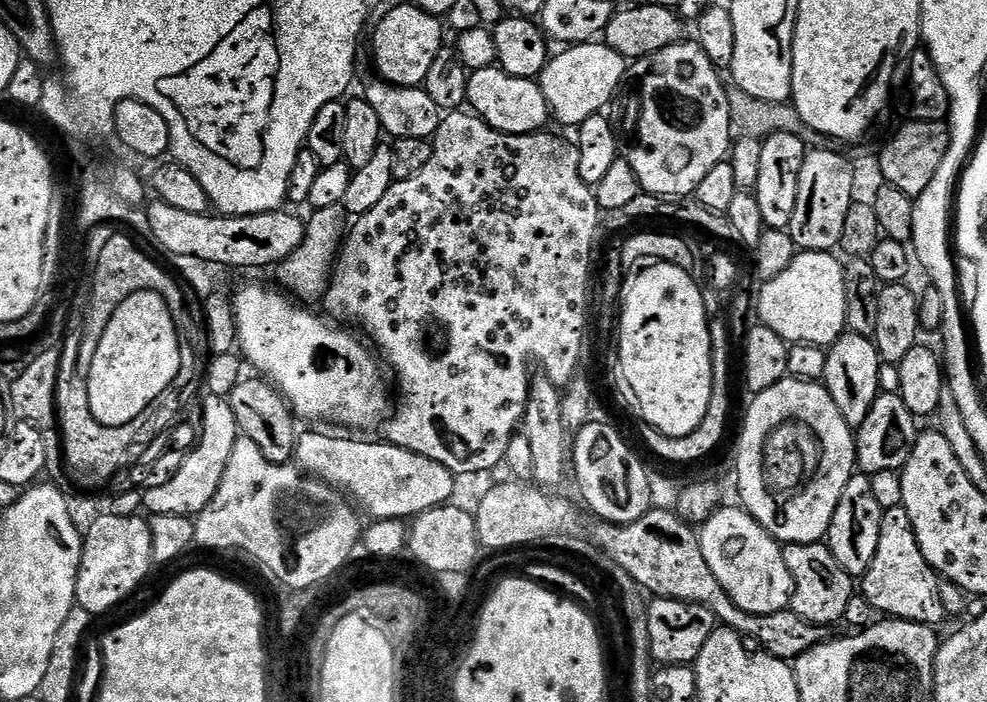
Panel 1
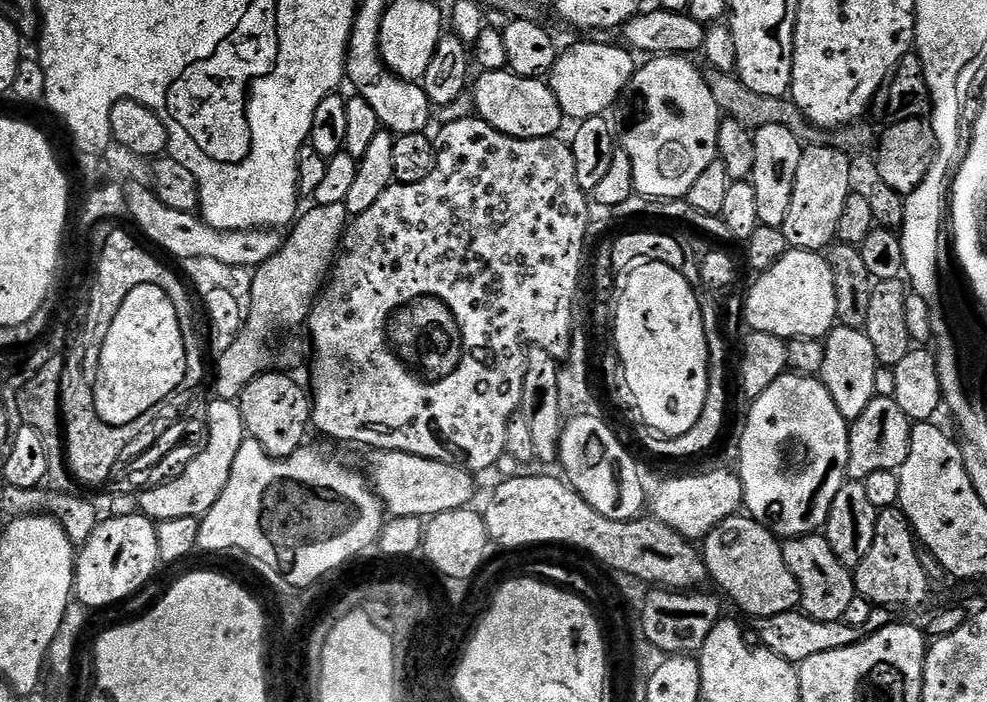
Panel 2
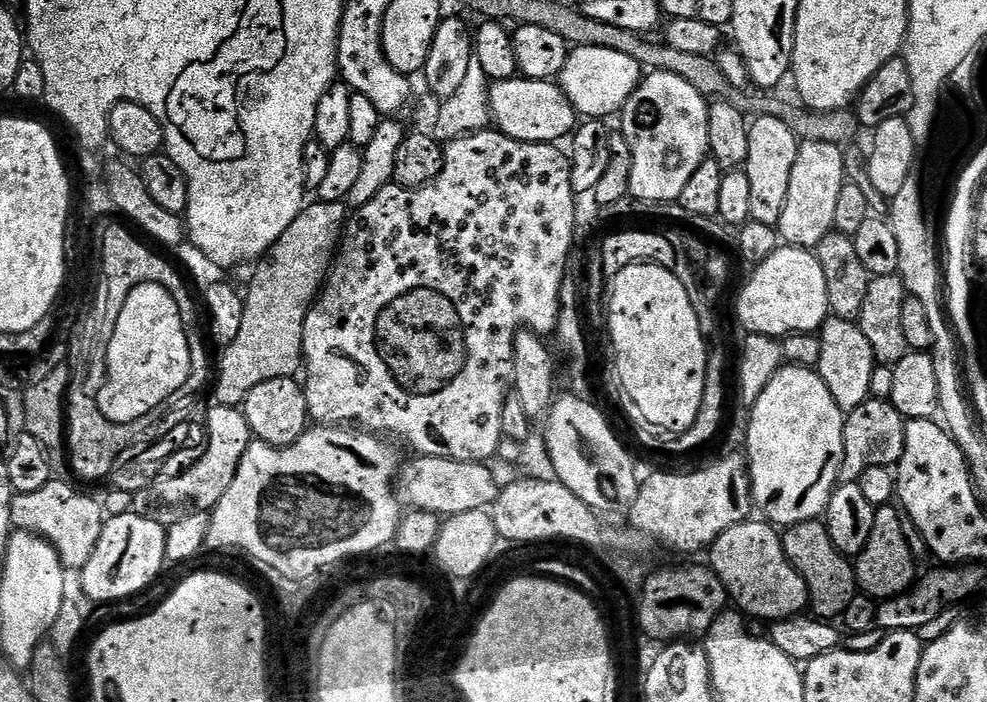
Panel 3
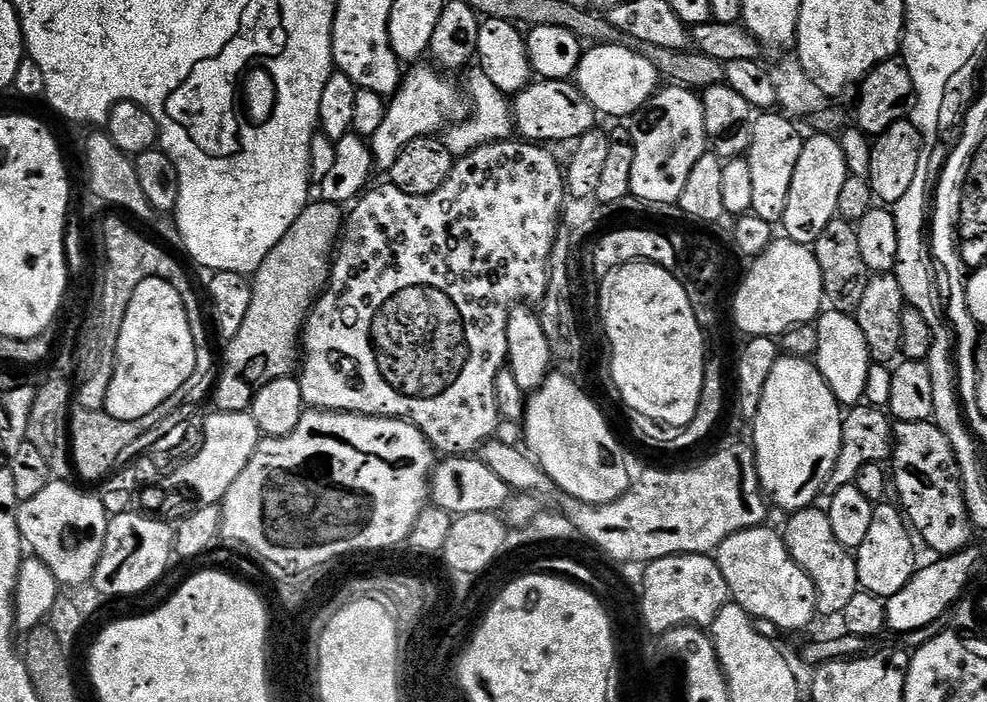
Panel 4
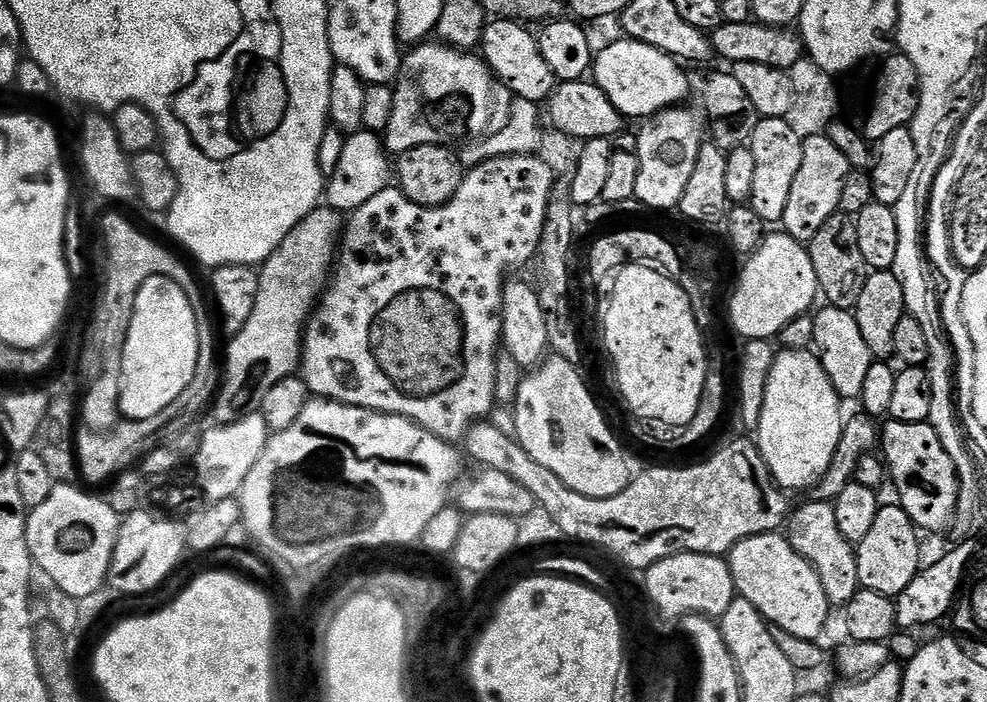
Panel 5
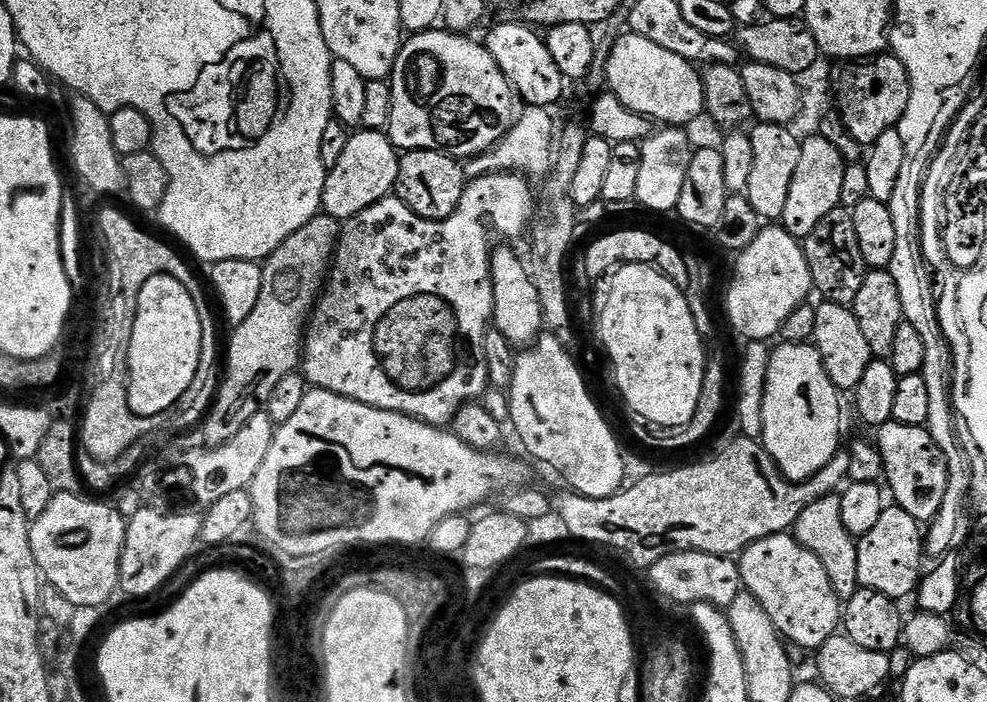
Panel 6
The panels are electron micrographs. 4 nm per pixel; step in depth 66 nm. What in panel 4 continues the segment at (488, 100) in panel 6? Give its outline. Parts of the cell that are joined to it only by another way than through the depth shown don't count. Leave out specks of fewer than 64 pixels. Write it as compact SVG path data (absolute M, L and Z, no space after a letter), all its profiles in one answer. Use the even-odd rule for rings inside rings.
M420 66L409 67L412 68L409 72L407 69L400 88L387 105L382 126L370 137L372 159L377 169L391 169L398 154L411 140L439 133L439 128L443 129L452 116L452 100L458 99L460 94L462 96L461 89L459 92L447 80L449 77L441 74L435 67L432 67L433 69L416 67Z

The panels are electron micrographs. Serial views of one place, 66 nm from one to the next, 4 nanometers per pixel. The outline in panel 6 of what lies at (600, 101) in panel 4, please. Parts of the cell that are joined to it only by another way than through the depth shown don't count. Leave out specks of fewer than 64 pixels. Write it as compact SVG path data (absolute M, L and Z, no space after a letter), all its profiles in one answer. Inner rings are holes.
M624 34L624 37L615 45L611 45L608 53L606 69L606 84L612 93L619 98L622 106L632 112L648 117L653 122L664 126L688 126L691 120L696 120L704 112L704 82L697 65L688 60L678 58L678 54L670 54L670 50L662 50L647 38Z

